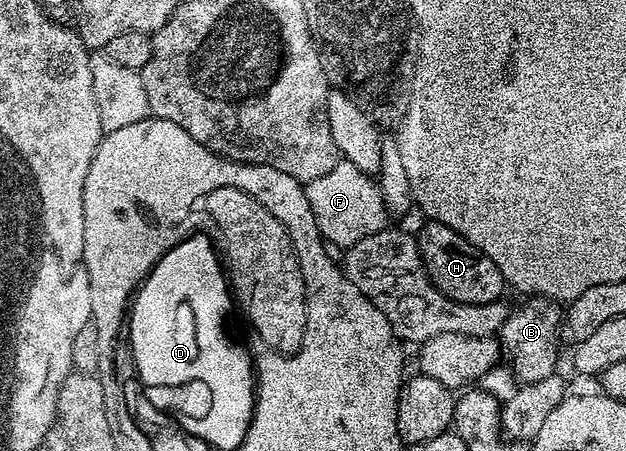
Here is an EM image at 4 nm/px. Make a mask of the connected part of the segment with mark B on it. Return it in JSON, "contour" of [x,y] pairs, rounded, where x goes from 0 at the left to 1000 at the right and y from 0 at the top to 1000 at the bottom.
{"contour":[[[842,659],[837,674],[831,676],[823,690],[821,685],[810,698],[802,727],[796,738],[796,756],[804,783],[812,789],[812,798],[818,812],[823,834],[834,851],[850,851],[867,838],[887,831],[890,823],[888,803],[891,798],[891,763],[888,758],[888,736],[895,732],[899,705],[899,681],[885,663],[877,659]]]}

